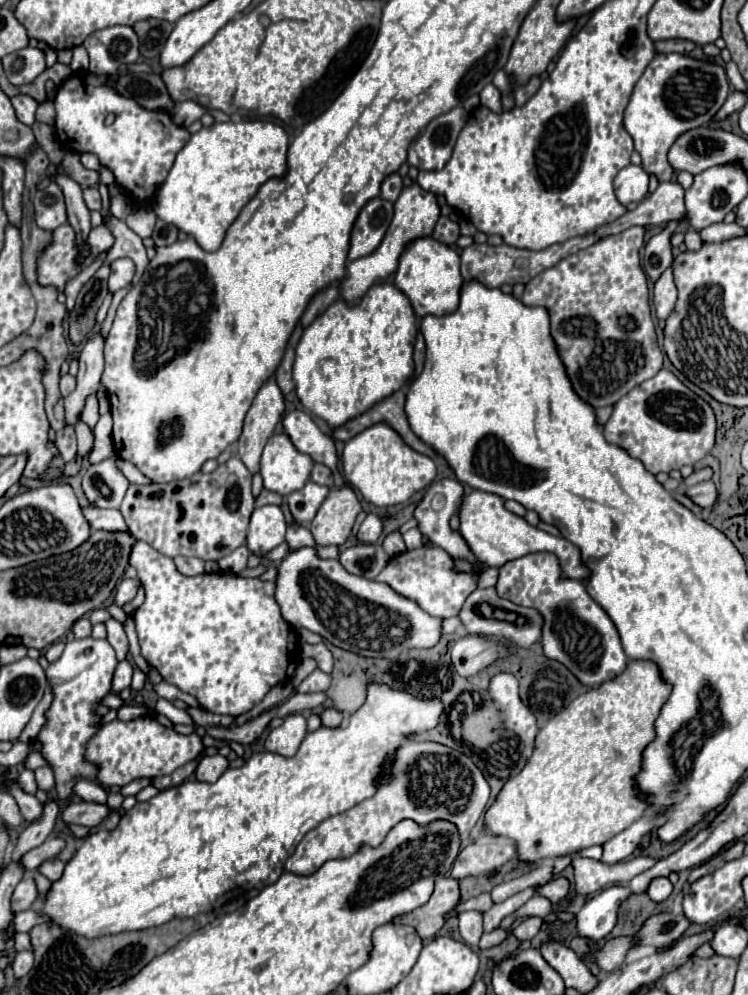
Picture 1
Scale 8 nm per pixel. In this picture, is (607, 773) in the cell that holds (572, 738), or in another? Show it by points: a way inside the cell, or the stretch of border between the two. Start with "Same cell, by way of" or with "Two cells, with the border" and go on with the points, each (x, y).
Same cell, by way of (606, 769)

